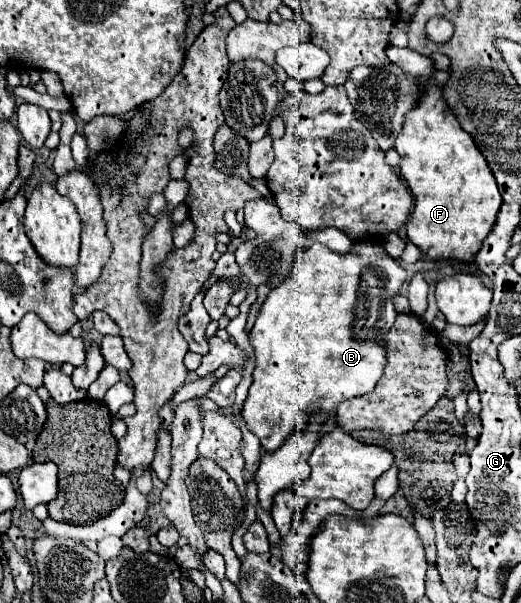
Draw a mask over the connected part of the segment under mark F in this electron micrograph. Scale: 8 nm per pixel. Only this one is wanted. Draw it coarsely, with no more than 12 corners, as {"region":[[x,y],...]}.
{"region":[[387,57],[421,87],[395,139],[407,237],[471,261],[501,195],[435,85],[431,57]]}

